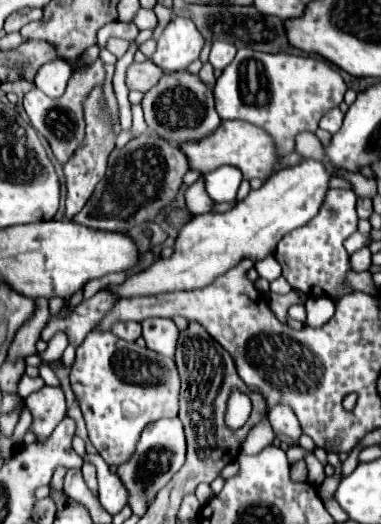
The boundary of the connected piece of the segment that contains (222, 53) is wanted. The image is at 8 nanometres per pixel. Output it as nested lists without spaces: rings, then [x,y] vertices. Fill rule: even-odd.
[[[214,42],[212,50],[210,50],[210,64],[218,70],[226,68],[226,64],[236,56],[236,48],[228,42]]]

